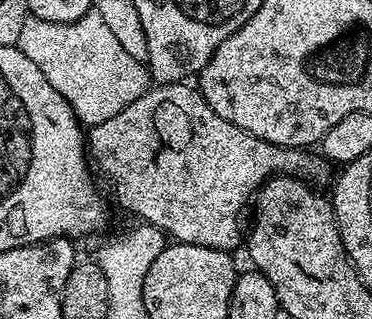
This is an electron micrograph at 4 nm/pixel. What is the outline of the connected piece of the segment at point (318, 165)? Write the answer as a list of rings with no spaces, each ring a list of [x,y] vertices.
[[[190,82],[181,83],[161,83],[158,85],[148,86],[147,92],[141,97],[137,97],[137,101],[133,101],[133,105],[125,105],[125,109],[121,109],[121,113],[117,113],[117,117],[109,117],[109,121],[101,121],[94,124],[86,132],[86,142],[89,144],[89,155],[92,160],[99,162],[99,171],[105,178],[111,182],[111,191],[115,194],[115,199],[128,211],[131,215],[136,215],[136,220],[152,223],[153,226],[159,228],[164,236],[170,237],[177,243],[188,243],[189,245],[201,245],[209,249],[217,249],[228,253],[234,252],[234,247],[244,242],[245,239],[245,223],[243,227],[243,210],[248,210],[249,204],[256,198],[257,192],[268,179],[276,175],[293,175],[297,179],[305,179],[308,181],[316,181],[326,173],[328,164],[325,162],[322,154],[316,153],[314,150],[304,149],[301,147],[278,147],[269,141],[261,141],[257,137],[253,137],[249,133],[242,131],[237,125],[233,125],[229,121],[225,121],[225,117],[217,117],[217,113],[205,101],[203,92],[196,89]]]

